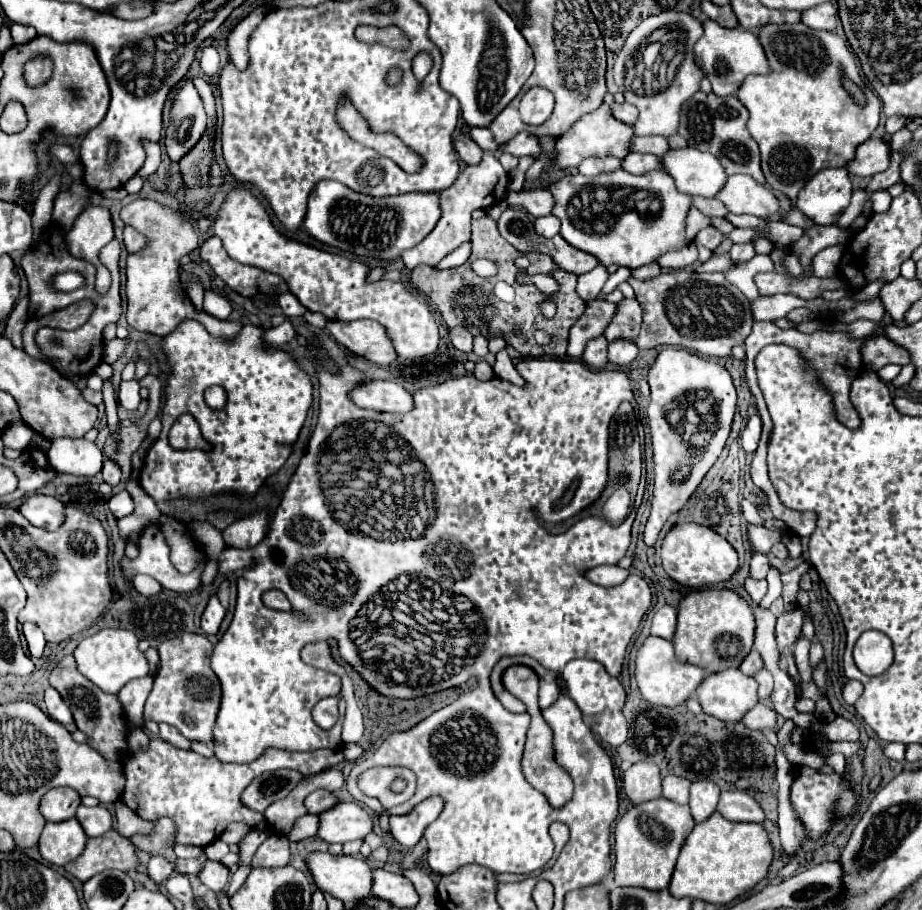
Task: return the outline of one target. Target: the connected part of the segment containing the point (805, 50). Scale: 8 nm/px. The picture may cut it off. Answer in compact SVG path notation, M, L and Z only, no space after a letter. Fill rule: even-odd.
M766 23L758 29L758 39L766 51L770 73L748 75L736 91L736 97L750 111L748 131L760 147L766 183L772 189L782 191L786 197L796 199L798 191L820 169L840 165L846 167L846 163L854 157L854 149L864 143L878 127L880 99L872 89L864 85L856 55L850 51L846 41L832 31L810 29L804 23Z

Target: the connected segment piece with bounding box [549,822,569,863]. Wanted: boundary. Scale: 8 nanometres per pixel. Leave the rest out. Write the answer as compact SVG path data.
M555 822L549 827L549 834L553 839L554 845L556 845L556 851L553 854L554 859L552 859L555 863L560 851L562 851L562 847L566 845L569 839L569 829L565 824Z

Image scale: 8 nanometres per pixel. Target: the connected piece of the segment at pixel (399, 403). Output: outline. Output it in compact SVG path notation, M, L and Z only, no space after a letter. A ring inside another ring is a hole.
M364 381L350 391L352 403L362 409L406 413L412 407L412 395L394 381Z

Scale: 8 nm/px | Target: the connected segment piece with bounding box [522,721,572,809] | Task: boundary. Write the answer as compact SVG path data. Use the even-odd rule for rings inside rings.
M542 721L528 729L522 773L524 779L538 789L554 809L564 807L572 799L572 779L554 763L552 731Z

